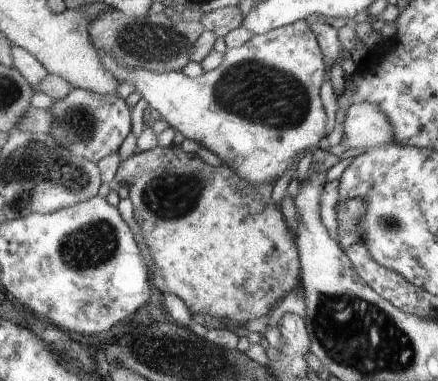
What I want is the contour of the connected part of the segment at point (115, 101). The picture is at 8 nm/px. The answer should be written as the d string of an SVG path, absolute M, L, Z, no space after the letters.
M75 88L66 97L56 99L47 109L56 115L54 133L50 133L62 147L73 151L74 155L98 163L109 155L118 153L120 145L132 133L132 111L126 99L117 95L100 95L93 91Z

